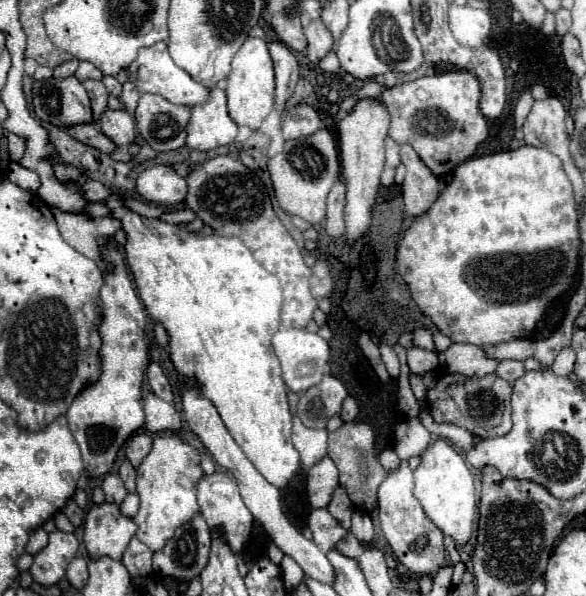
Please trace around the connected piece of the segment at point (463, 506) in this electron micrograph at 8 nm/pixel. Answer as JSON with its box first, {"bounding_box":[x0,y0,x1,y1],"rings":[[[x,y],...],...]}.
{"bounding_box":[413,439,477,547],"rings":[[[437,439],[423,451],[421,459],[423,463],[415,469],[413,495],[419,499],[425,515],[443,531],[443,535],[451,537],[457,547],[467,545],[477,513],[477,493],[473,473],[469,471],[465,457],[457,449],[453,449],[445,439]]]}

